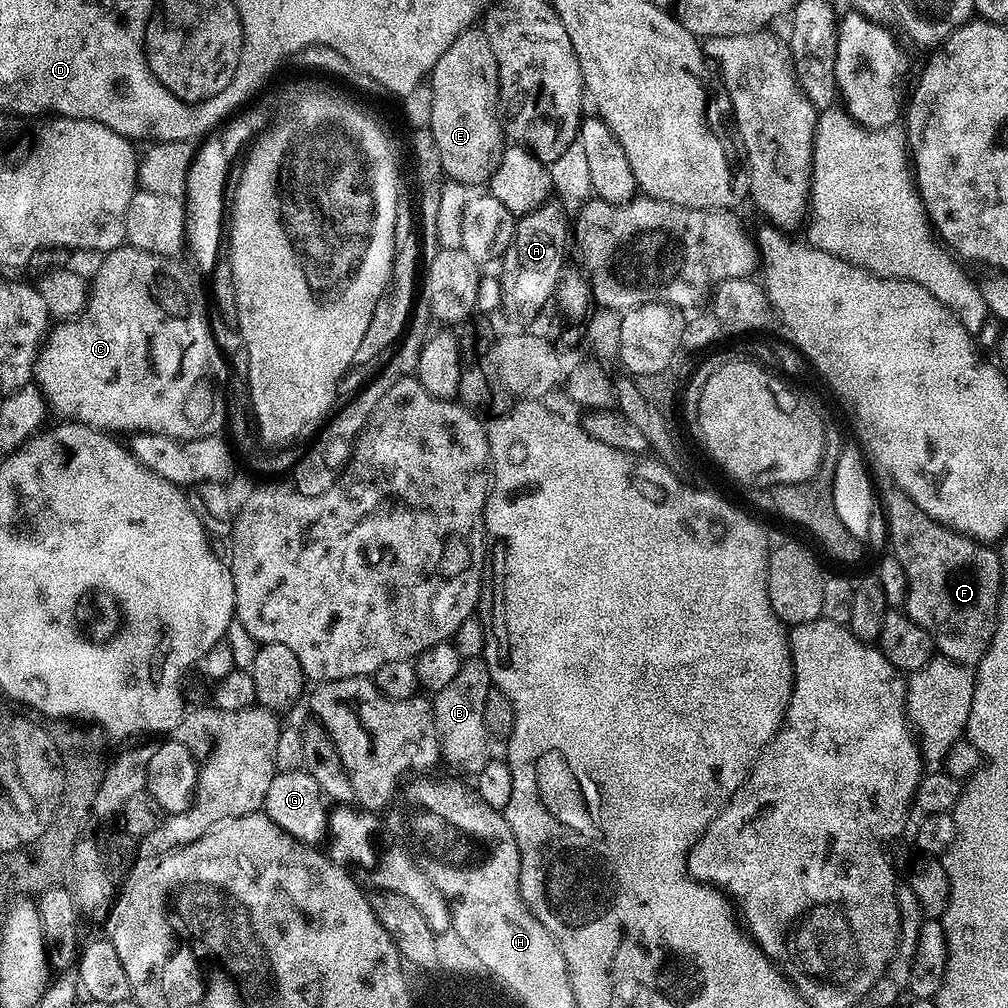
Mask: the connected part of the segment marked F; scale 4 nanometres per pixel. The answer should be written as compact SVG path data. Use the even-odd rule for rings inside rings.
M889 487L882 509L888 525L888 541L891 555L902 562L908 583L908 616L922 630L930 634L935 651L959 664L979 665L986 654L996 629L996 608L1000 604L1000 553L987 543L969 539L960 533L944 528L930 518L905 492Z

